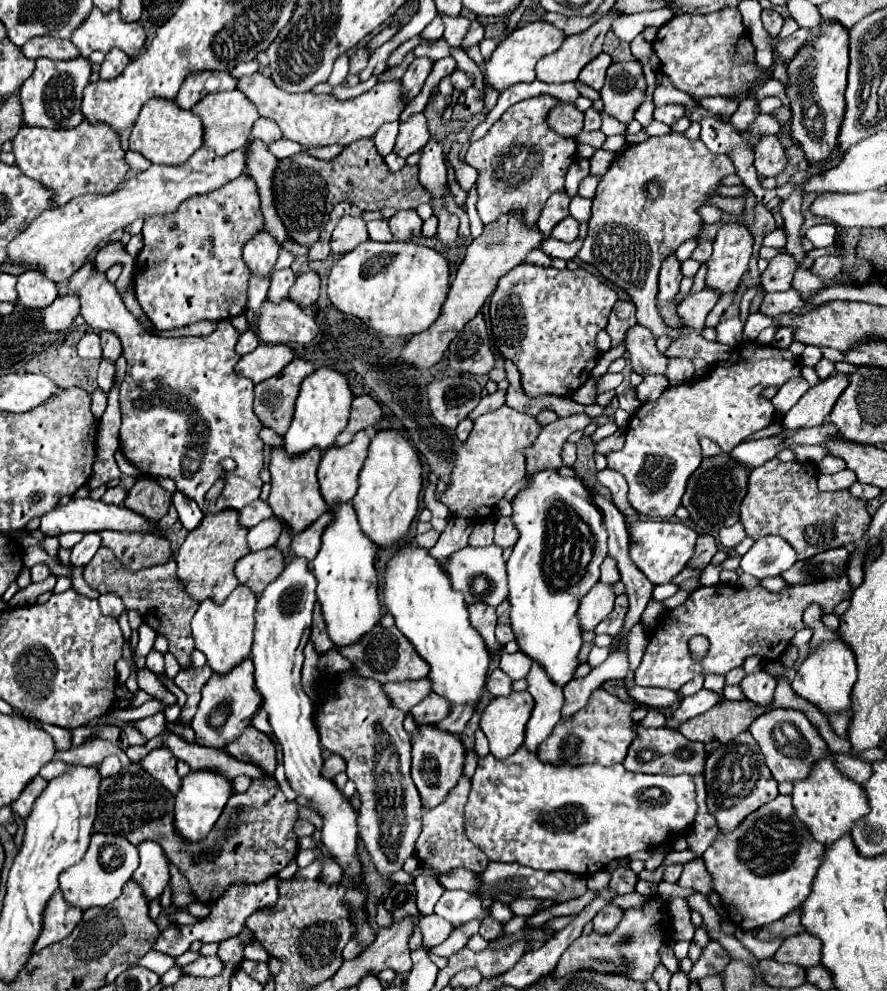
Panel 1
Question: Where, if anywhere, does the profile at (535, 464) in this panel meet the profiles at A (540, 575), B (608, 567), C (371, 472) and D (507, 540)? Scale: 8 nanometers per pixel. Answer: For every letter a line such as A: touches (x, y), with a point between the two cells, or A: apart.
A: touches (542, 469)
B: apart
C: apart
D: apart

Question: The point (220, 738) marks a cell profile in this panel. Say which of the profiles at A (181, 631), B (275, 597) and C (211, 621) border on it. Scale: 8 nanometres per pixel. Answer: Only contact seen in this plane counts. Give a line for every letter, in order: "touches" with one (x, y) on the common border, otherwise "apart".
A: apart
B: touches (254, 681)
C: touches (232, 668)

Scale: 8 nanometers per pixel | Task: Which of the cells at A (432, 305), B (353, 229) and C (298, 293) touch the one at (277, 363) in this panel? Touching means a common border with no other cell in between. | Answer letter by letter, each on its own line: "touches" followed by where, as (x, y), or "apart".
A: apart
B: apart
C: apart

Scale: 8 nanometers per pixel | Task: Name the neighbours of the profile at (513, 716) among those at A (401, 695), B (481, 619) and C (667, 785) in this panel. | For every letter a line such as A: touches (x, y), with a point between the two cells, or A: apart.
A: apart
B: apart
C: touches (505, 757)

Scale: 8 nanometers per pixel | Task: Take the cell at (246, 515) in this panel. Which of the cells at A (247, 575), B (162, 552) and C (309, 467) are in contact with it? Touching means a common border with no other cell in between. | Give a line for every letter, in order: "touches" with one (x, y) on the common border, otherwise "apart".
A: apart
B: apart
C: touches (270, 507)

